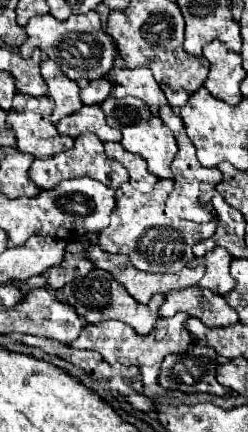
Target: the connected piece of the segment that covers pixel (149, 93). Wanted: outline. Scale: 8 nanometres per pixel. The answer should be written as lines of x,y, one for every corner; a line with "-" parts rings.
113,67
109,71
109,81
115,81
117,87
113,91
113,97
137,97
143,99
153,115
159,113
161,105
167,105
165,91
155,81
149,67
137,67
137,69
119,69

